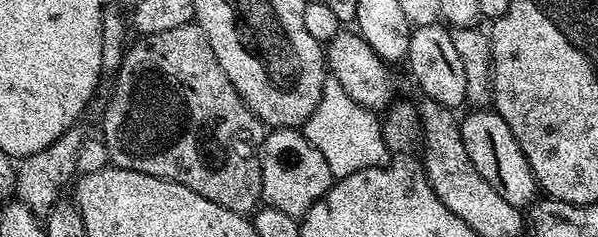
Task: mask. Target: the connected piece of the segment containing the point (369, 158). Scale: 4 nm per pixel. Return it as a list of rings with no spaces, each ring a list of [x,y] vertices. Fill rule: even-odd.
[[[329,76],[324,82],[324,92],[315,112],[304,124],[303,133],[305,138],[323,153],[333,176],[342,178],[367,167],[385,166],[390,163],[391,151],[383,140],[381,128],[382,123],[376,113],[351,100],[337,78]]]

